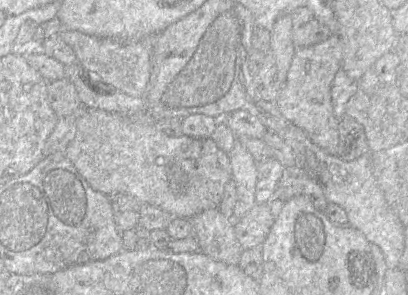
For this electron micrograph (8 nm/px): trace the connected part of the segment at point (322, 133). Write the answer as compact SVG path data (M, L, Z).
M337 34L316 45L298 48L276 101L285 119L303 130L313 143L331 155L338 155L339 146L339 119L334 113L331 86L341 69L342 43Z

